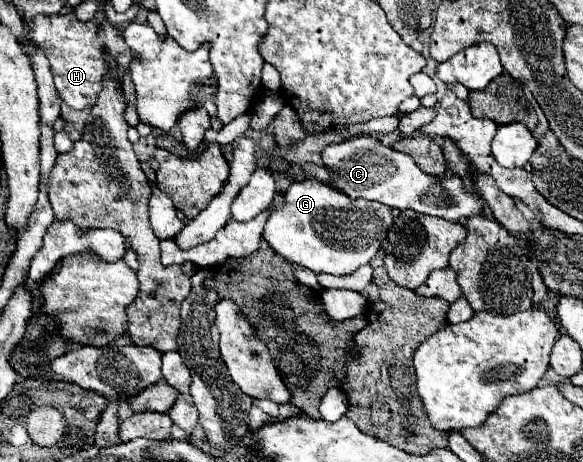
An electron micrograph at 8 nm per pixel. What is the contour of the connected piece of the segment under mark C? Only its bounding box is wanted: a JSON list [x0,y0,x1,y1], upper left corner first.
[321,136,485,222]

